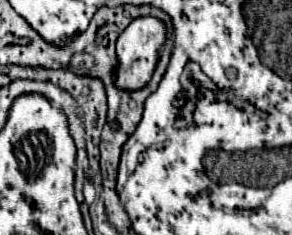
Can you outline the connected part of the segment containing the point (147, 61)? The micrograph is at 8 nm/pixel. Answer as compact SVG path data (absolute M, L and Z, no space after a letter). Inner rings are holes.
M151 16L137 18L125 28L125 32L117 40L117 58L119 58L117 86L121 90L139 90L151 80L151 74L159 60L159 48L163 46L163 42L165 42L165 26L157 18Z

